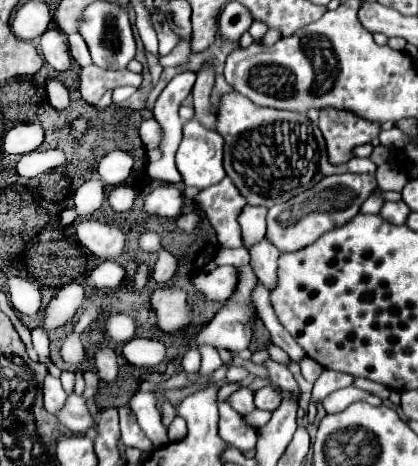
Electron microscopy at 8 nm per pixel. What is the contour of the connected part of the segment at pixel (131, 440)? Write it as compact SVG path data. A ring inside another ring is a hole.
M119 407L119 417L121 417L121 439L127 447L135 449L149 449L153 447L151 441L145 436L140 429L135 415L129 411L129 407Z

